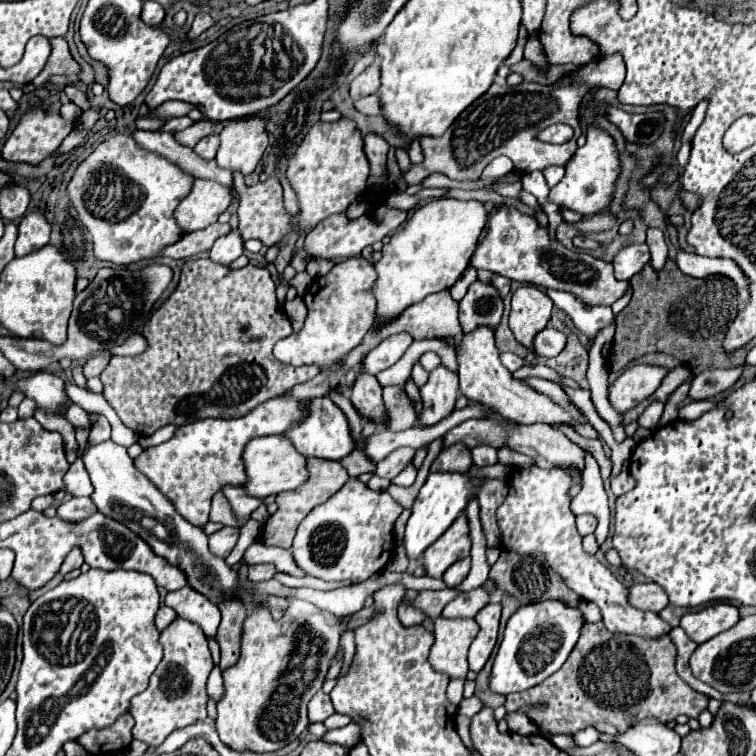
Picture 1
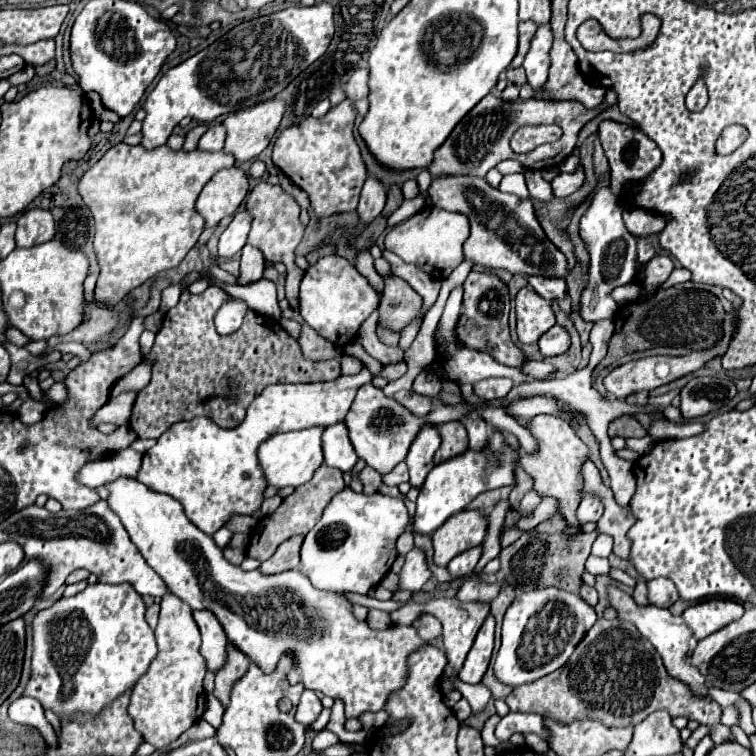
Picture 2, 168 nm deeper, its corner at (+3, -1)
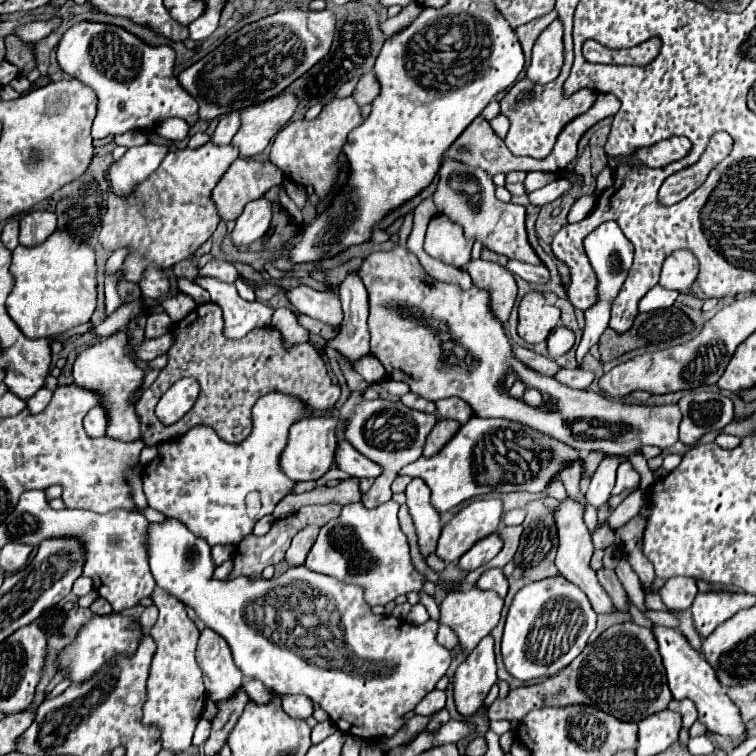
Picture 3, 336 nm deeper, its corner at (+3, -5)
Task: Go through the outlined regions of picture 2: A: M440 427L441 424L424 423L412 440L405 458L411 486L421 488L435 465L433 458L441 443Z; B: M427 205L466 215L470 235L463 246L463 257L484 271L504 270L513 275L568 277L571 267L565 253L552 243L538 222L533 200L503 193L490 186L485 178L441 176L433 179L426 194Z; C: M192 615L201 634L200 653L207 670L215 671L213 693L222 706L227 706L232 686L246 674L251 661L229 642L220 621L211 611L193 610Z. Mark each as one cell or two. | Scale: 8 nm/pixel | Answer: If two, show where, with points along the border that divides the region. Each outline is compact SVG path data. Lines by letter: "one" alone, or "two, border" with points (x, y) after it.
A: one
B: one
C: two, border (228, 641), (224, 662), (215, 672)

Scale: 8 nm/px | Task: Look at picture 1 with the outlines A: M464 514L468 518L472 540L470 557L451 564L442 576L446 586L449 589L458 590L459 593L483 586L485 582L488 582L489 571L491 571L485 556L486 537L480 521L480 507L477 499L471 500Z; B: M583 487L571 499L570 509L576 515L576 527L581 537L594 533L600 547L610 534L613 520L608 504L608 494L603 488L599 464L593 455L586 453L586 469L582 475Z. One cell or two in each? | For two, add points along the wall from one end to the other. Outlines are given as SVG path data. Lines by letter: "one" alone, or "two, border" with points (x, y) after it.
A: two, border (470, 556), (470, 568), (464, 579), (454, 588)
B: two, border (576, 515), (583, 512), (589, 513), (597, 521), (594, 532)

